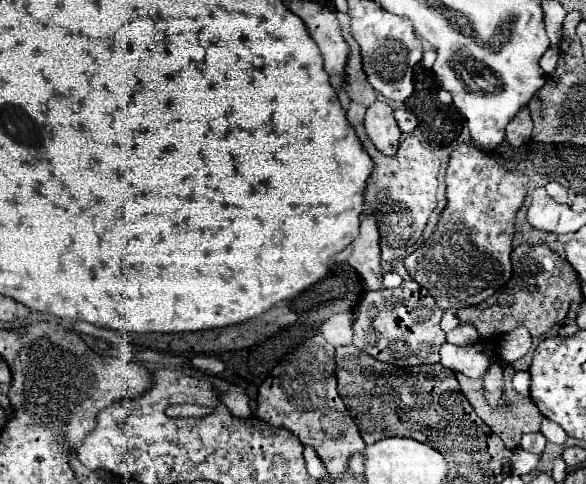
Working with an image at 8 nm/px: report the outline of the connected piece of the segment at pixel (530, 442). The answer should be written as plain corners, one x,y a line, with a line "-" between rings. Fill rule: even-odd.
526,433
521,439
521,449
529,451
529,453
543,453
545,449
545,437
541,433

